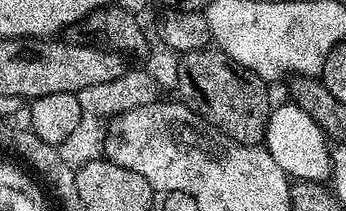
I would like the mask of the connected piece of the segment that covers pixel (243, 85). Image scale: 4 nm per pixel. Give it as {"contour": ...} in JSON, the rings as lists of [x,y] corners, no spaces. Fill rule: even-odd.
{"contour":[[[215,46],[183,53],[177,60],[176,88],[183,103],[234,142],[256,146],[263,141],[270,111],[269,85],[258,73],[246,70]]]}

